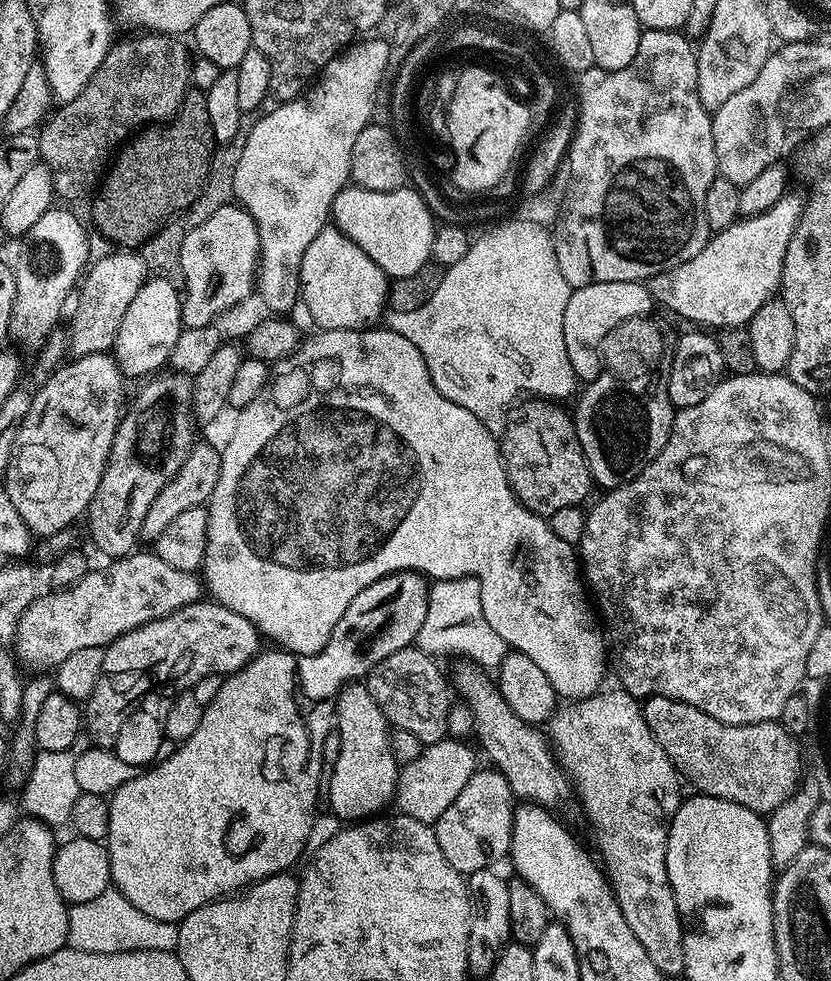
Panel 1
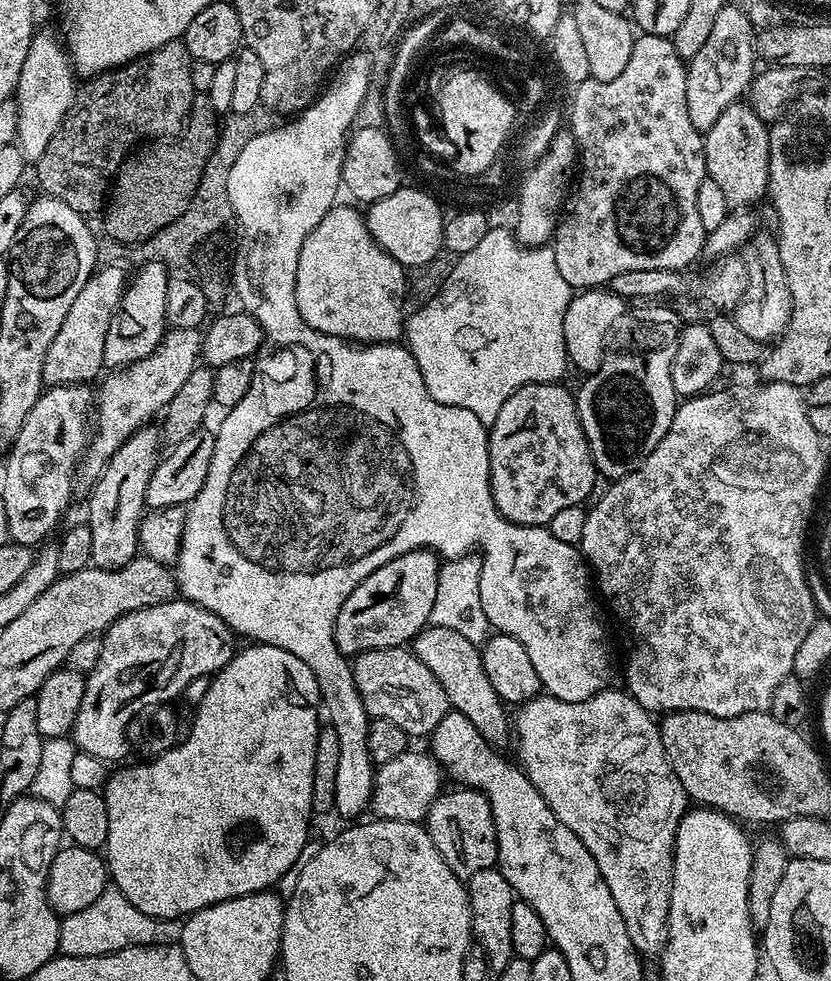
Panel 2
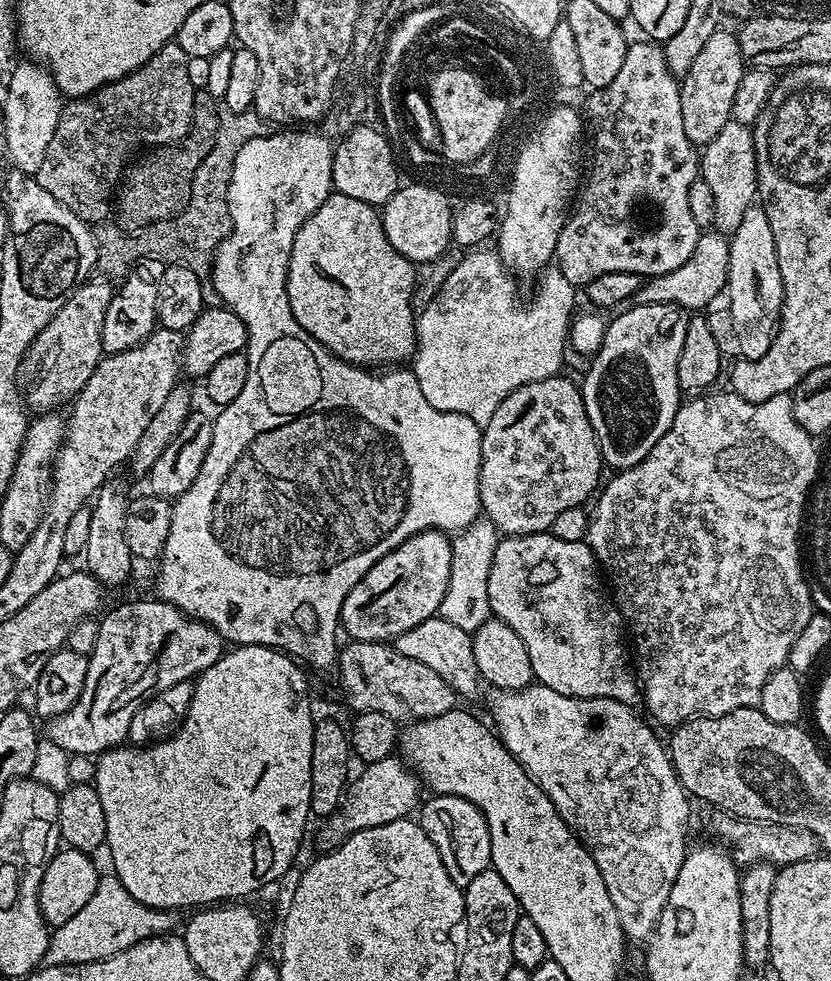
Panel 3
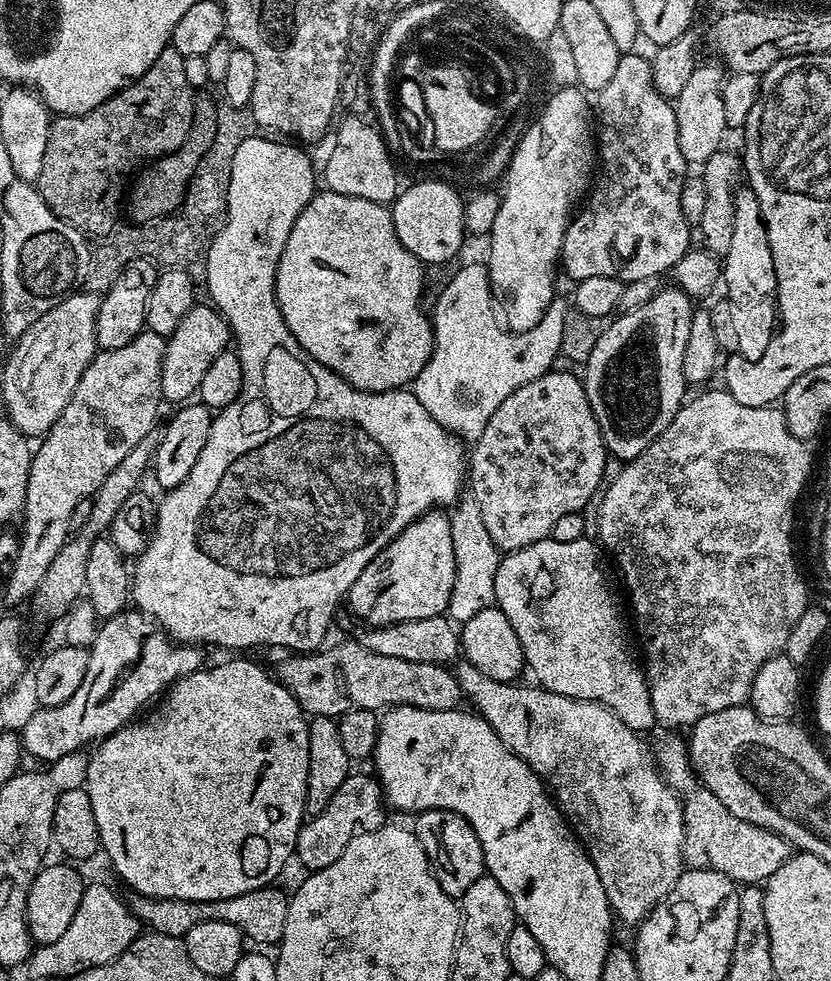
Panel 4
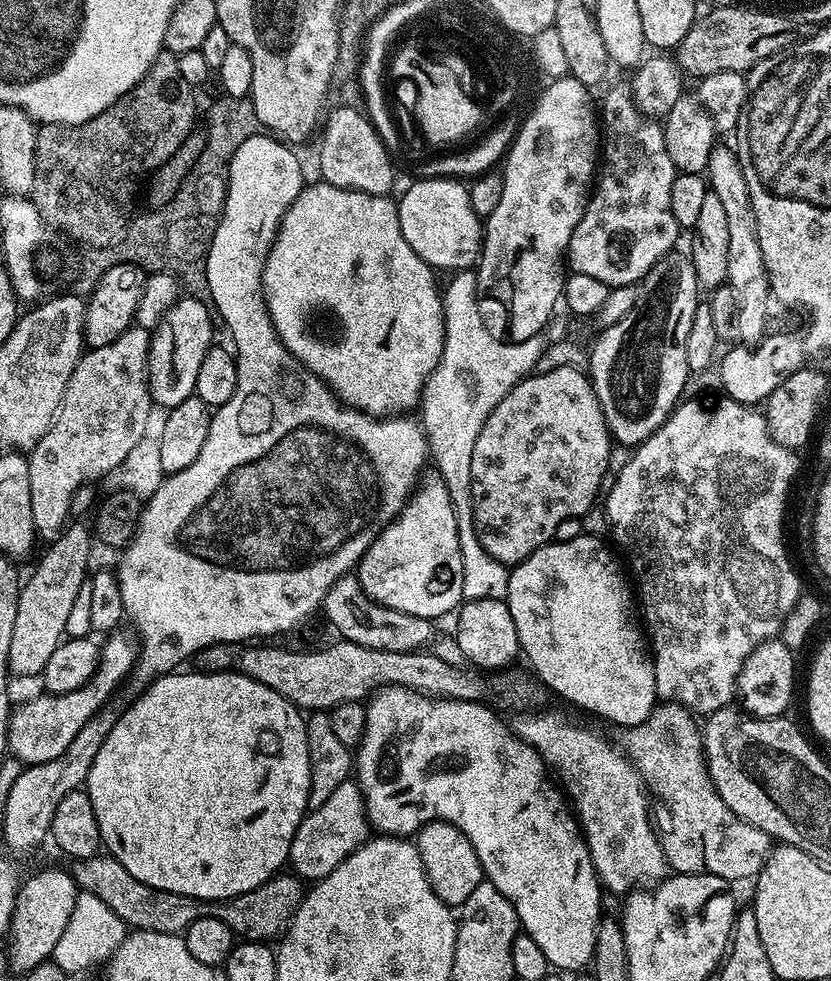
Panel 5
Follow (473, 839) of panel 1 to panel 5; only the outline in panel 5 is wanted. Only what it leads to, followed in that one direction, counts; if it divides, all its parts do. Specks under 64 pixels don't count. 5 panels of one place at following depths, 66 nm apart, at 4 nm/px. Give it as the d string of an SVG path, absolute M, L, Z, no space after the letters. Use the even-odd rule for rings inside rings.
M431 820L429 824L423 824L419 832L415 833L414 843L422 858L426 878L434 894L438 894L442 902L450 906L462 906L475 888L485 883L482 862L478 862L478 854L474 846L470 846L470 838L466 838L466 834L458 826L445 820Z

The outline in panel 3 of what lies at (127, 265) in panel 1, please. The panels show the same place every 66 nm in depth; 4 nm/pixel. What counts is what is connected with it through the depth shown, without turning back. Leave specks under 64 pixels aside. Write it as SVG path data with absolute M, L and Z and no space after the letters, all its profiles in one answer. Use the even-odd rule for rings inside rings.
M89 279L77 288L68 299L66 306L54 314L50 322L34 338L30 350L24 355L20 366L22 396L27 407L36 410L56 410L60 403L71 401L86 386L90 374L98 366L104 352L102 346L102 318L106 316L106 306L110 306L114 288L107 279Z

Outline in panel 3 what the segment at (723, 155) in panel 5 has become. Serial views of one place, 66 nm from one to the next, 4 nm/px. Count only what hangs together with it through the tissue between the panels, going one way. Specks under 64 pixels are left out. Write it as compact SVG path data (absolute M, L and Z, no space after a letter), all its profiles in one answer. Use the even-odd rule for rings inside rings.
M753 206L748 208L744 214L742 214L742 220L738 222L736 231L731 233L728 245L730 246L730 260L728 262L728 283L726 285L726 307L730 318L734 320L734 327L738 330L738 335L742 341L742 357L745 360L757 360L762 358L762 354L766 354L766 350L772 345L772 337L774 335L774 329L777 327L780 319L780 307L784 305L784 287L782 286L782 270L778 270L778 250L774 250L774 234L770 230L770 218L766 218L763 207Z

